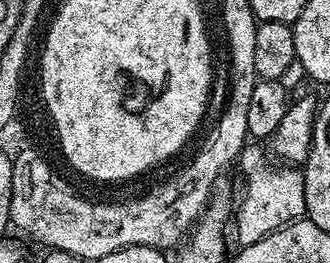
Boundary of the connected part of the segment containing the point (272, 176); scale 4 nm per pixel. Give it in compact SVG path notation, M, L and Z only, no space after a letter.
M277 166L278 168L262 168L259 172L254 172L250 176L250 181L246 184L246 193L242 196L238 208L236 204L236 215L232 220L232 236L238 239L237 243L241 246L252 246L252 242L260 242L260 238L268 238L268 234L272 234L276 230L280 230L284 226L288 226L294 220L301 220L306 216L306 203L304 202L304 174L302 168L298 166Z

